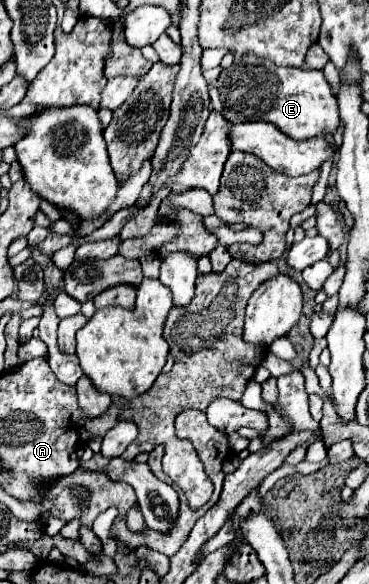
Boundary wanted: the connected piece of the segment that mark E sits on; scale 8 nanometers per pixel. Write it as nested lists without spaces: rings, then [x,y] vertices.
[[[249,54],[221,72],[209,86],[209,96],[213,108],[229,122],[271,122],[293,140],[333,136],[339,128],[337,100],[321,70],[281,68]]]

